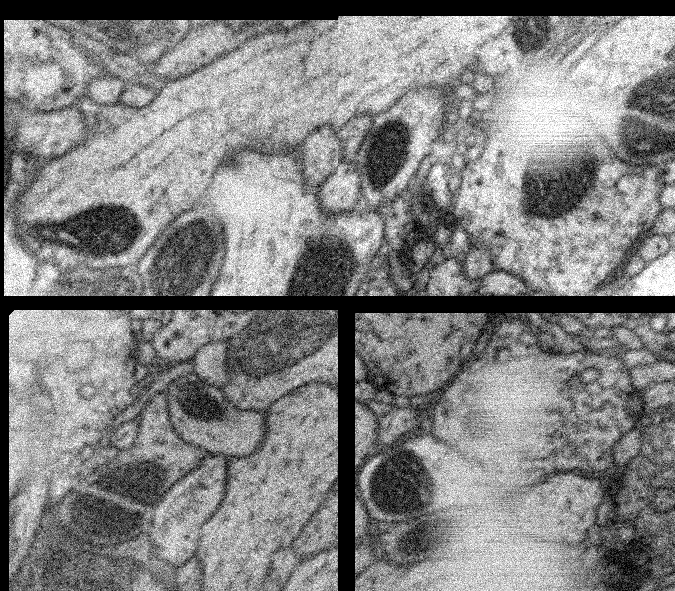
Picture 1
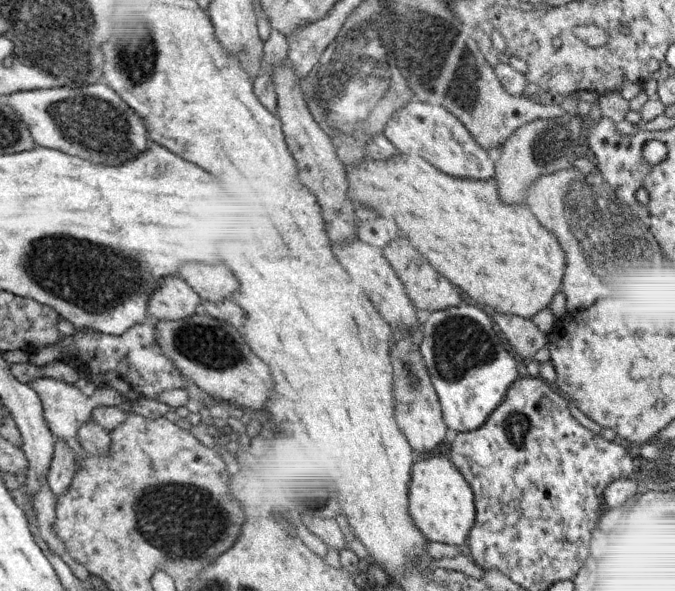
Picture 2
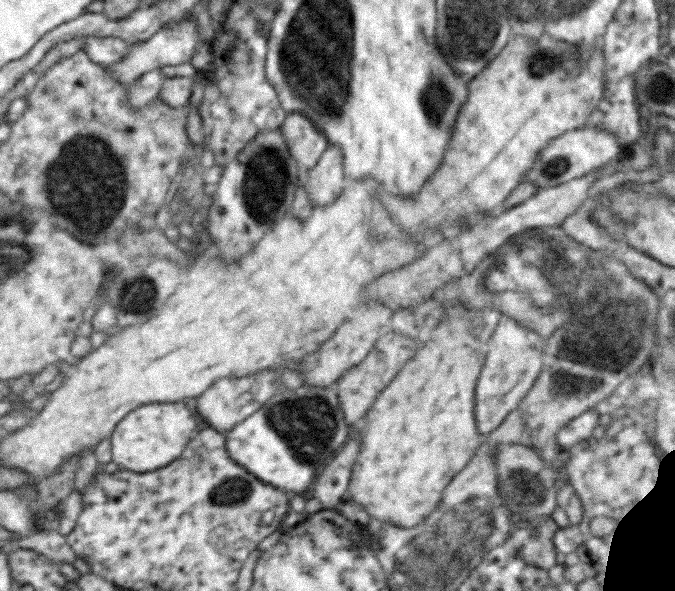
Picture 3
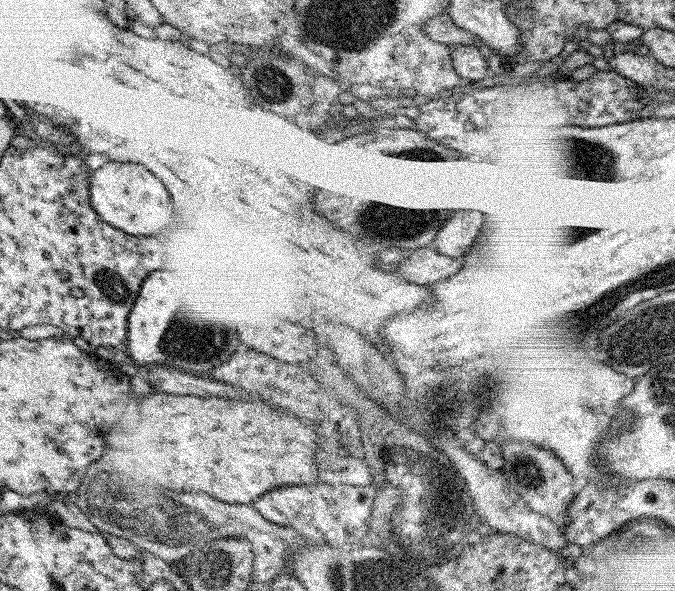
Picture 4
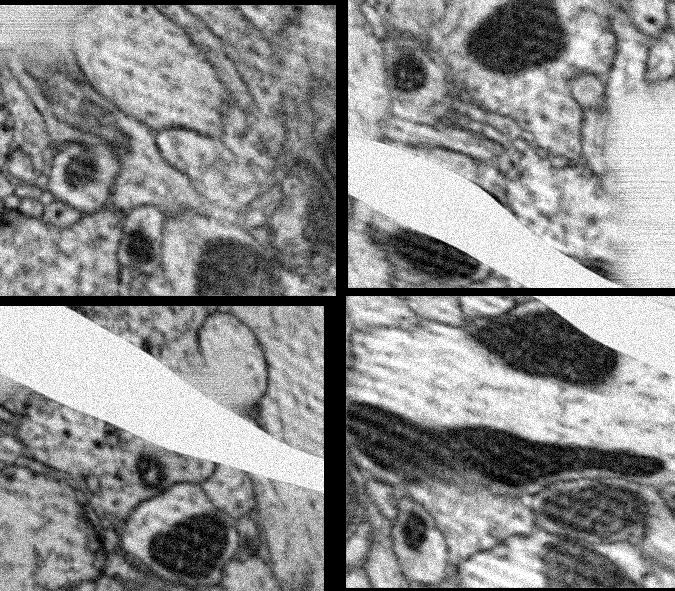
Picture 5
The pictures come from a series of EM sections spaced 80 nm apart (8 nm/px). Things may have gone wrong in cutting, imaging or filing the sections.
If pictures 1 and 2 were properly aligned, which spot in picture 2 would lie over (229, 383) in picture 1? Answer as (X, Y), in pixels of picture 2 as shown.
(561, 184)

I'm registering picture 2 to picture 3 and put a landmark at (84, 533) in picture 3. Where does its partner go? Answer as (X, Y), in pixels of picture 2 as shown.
(532, 584)

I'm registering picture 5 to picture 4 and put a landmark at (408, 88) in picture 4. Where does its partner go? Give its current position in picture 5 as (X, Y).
(529, 135)

